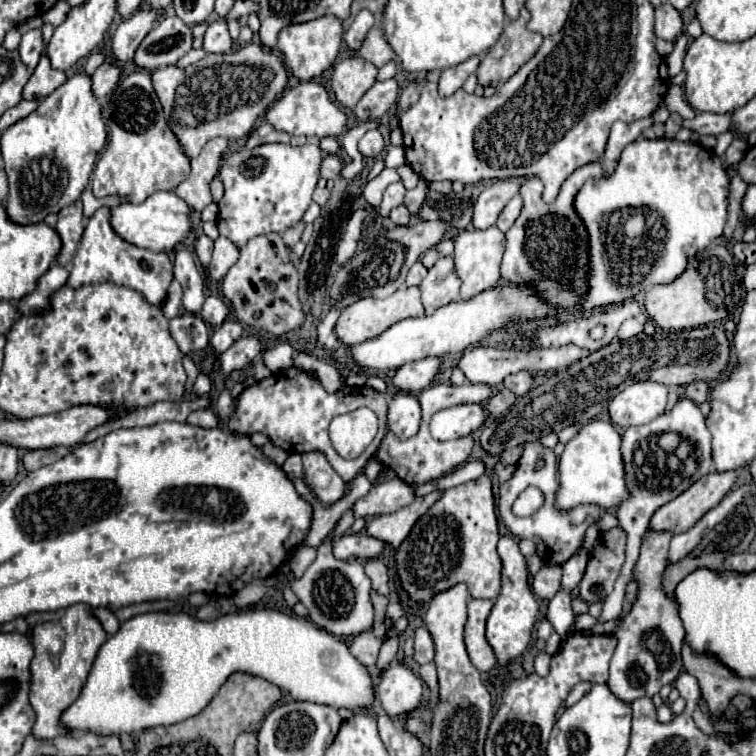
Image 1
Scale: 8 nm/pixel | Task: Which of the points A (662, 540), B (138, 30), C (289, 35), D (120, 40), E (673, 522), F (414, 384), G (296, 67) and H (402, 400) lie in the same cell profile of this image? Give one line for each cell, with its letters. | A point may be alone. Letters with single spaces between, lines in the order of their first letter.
A
B D
C G
E
F
H

